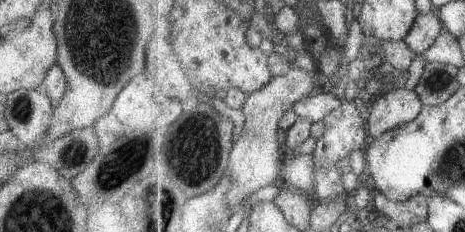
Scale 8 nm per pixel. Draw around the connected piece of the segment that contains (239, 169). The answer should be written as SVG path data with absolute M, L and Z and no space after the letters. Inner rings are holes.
M293 67L290 73L275 77L265 88L250 95L248 103L244 106L246 115L245 126L239 140L235 143L231 153L230 174L233 177L233 188L228 194L230 207L238 209L240 203L250 197L262 187L280 184L284 158L280 155L280 131L281 121L285 113L294 109L295 104L310 95L316 86L320 86L322 73L320 71L309 72L304 68Z

